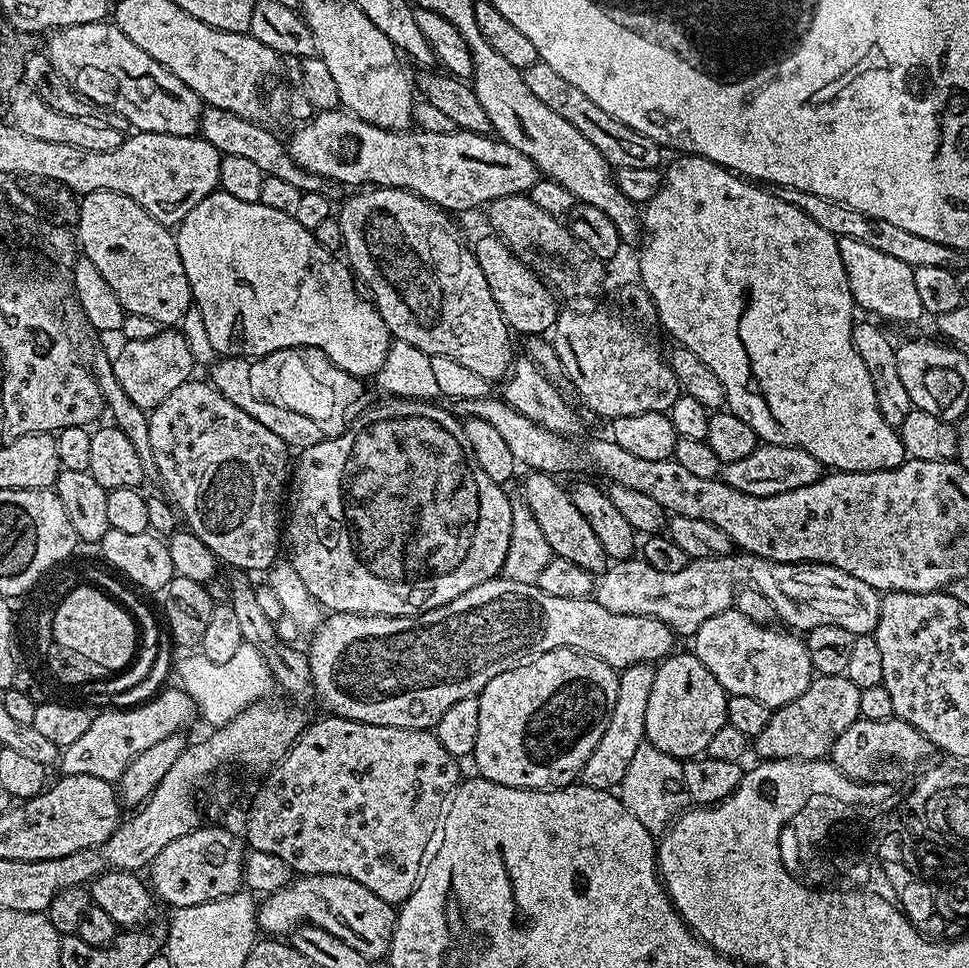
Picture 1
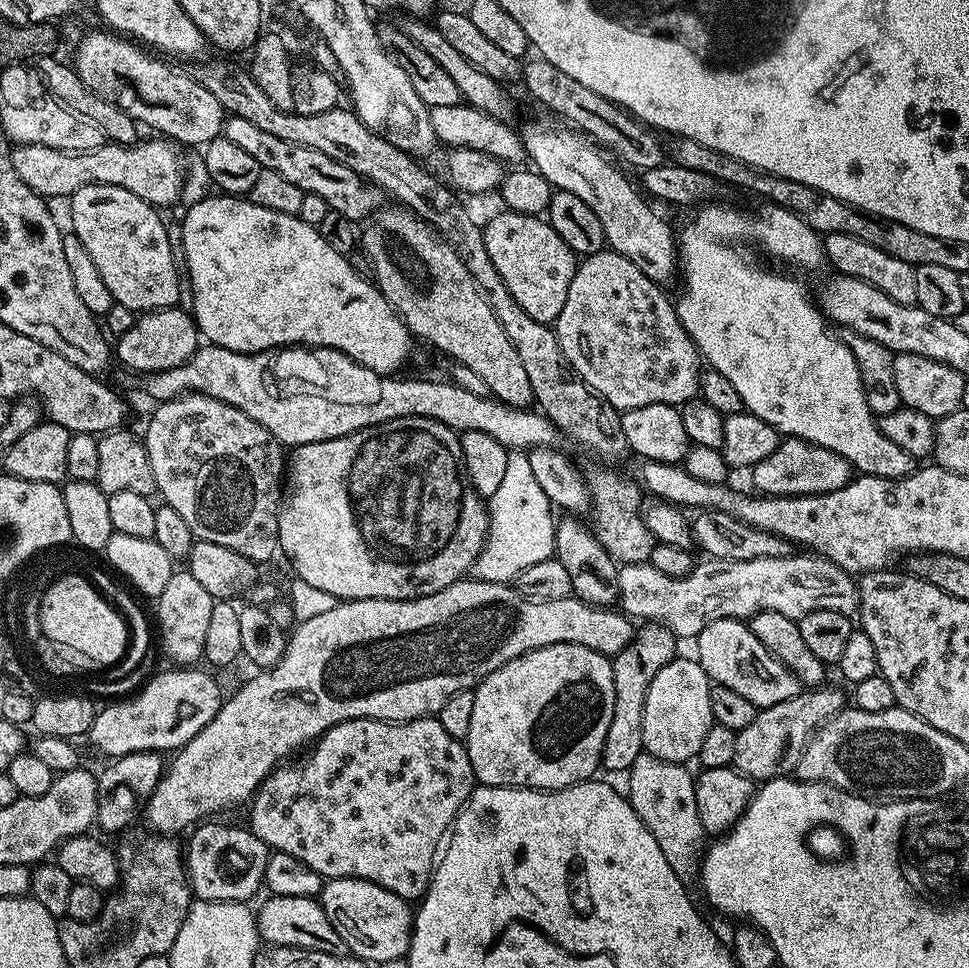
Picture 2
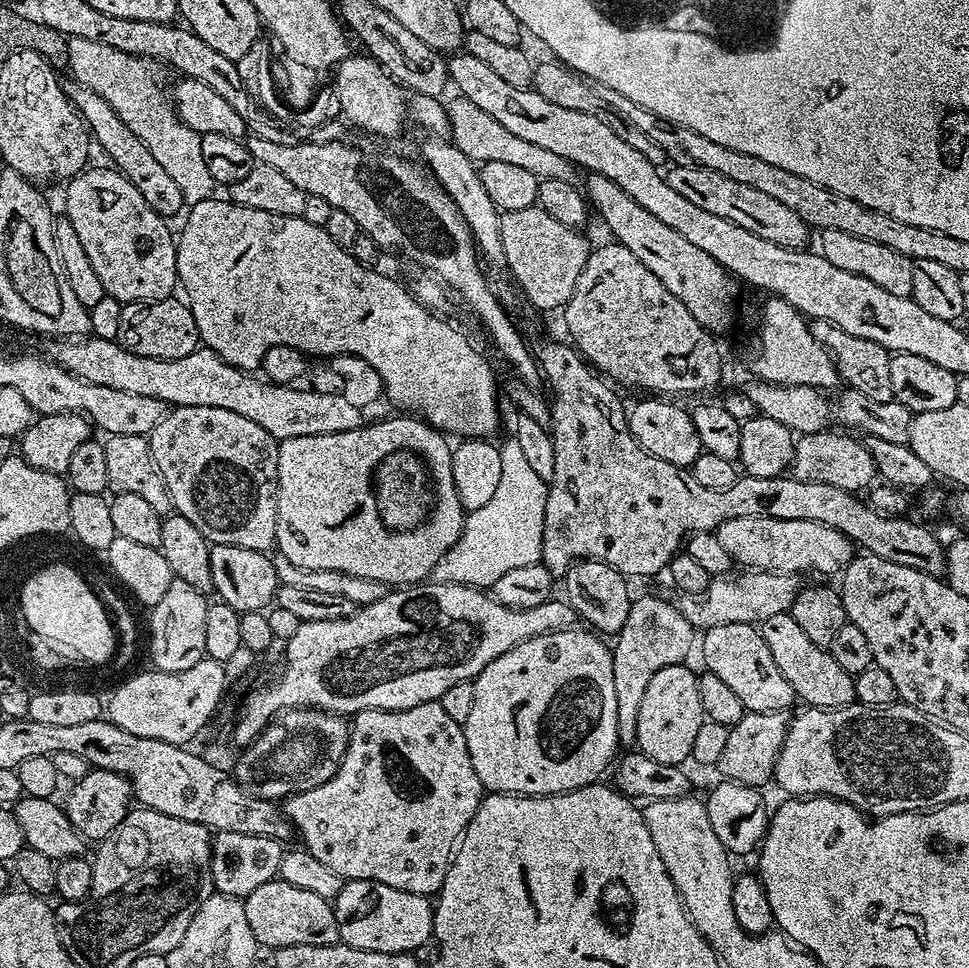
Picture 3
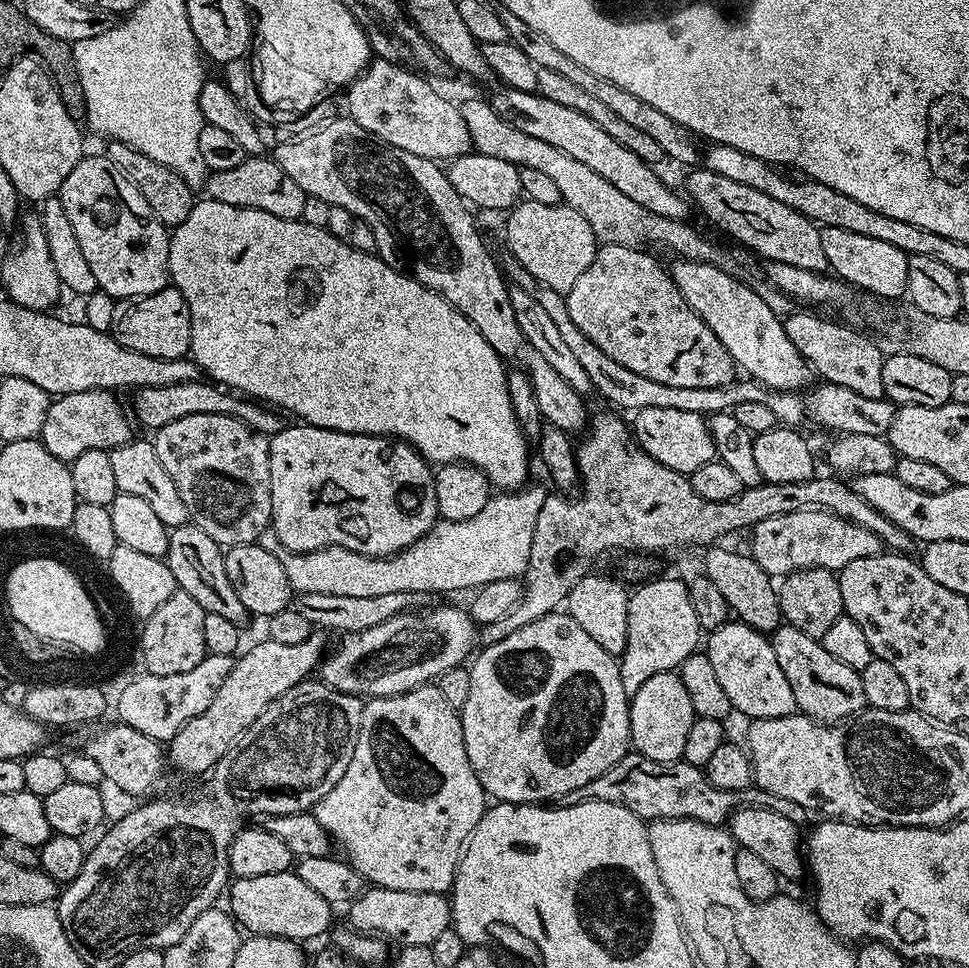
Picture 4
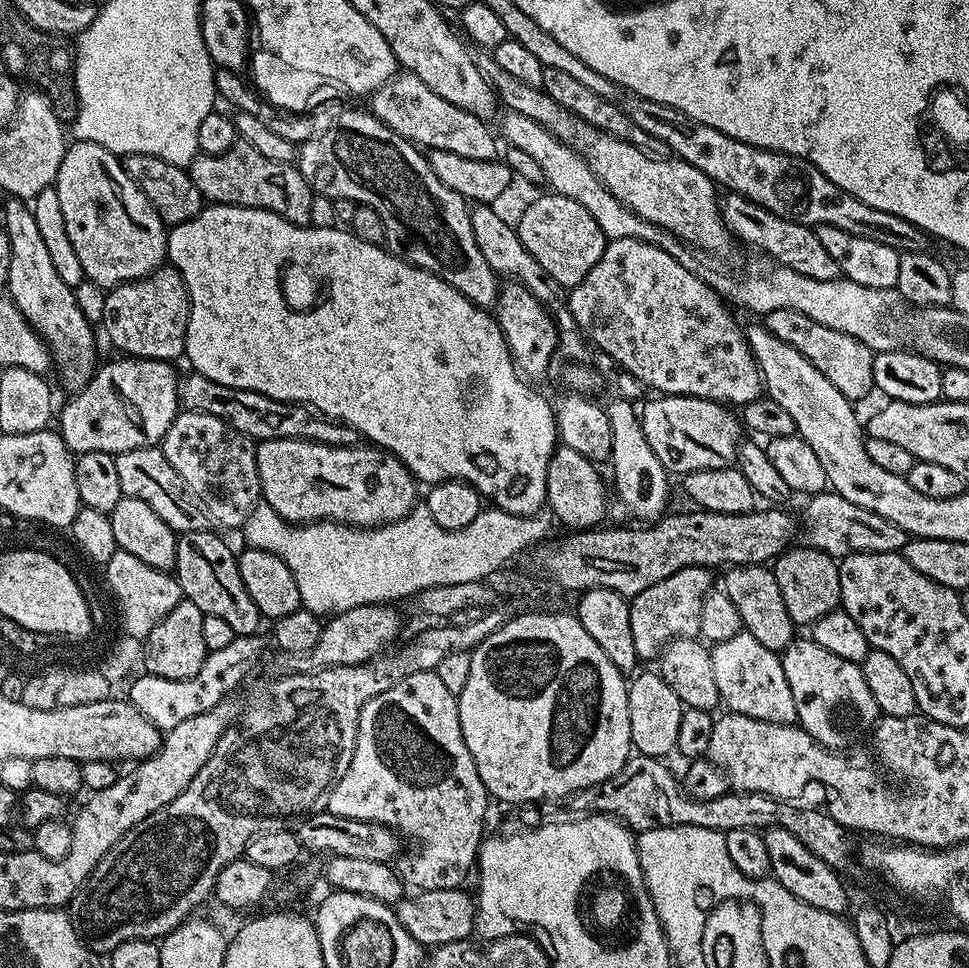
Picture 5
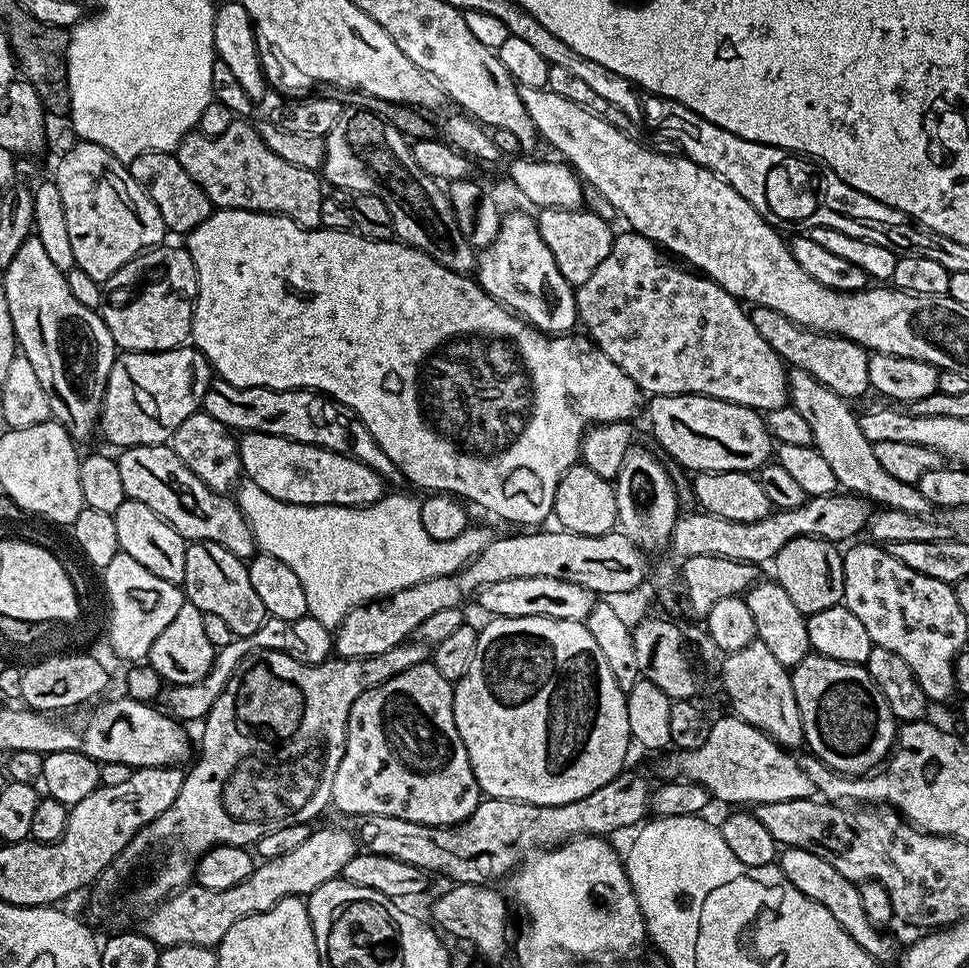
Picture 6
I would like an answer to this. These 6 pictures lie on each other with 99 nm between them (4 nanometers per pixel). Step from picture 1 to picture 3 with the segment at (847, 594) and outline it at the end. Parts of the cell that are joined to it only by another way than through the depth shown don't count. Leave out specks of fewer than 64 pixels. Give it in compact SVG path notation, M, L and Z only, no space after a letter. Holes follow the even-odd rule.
M744 570L741 571L739 574L741 576L734 576L735 574L727 574L719 578L713 579L708 589L705 590L704 594L700 596L699 599L697 599L695 602L689 603L692 605L690 605L689 608L686 608L686 615L689 622L692 624L693 629L707 630L709 628L713 628L714 626L730 626L731 624L750 624L756 626L759 625L761 620L770 618L770 614L782 614L783 612L792 611L792 604L794 603L794 601L796 601L796 595L800 593L800 589L802 587L801 581L796 581L799 579L797 579L795 575L785 574L783 572L757 572L755 570Z

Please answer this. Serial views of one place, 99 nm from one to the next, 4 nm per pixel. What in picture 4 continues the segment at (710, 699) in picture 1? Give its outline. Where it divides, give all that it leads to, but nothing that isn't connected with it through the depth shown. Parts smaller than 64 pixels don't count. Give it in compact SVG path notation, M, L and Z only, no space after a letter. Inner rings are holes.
M675 671L654 674L654 678L642 682L630 698L628 706L628 734L635 751L654 762L674 762L683 757L686 737L690 726L697 718L690 694Z

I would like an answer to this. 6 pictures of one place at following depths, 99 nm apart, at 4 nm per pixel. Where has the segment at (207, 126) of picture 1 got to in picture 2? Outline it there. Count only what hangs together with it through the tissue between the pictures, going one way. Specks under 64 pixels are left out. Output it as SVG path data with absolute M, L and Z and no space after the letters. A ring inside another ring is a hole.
M234 115L225 119L222 134L227 140L234 142L234 146L246 150L246 154L251 154L259 162L261 169L274 170L274 174L282 174L282 178L294 182L294 186L298 186L302 191L326 198L329 209L344 214L350 221L367 221L374 210L381 207L382 193L379 188L369 184L364 177L359 176L352 168L347 168L342 162L322 154L322 150L310 150L294 142L285 142L266 130L258 130L254 122Z

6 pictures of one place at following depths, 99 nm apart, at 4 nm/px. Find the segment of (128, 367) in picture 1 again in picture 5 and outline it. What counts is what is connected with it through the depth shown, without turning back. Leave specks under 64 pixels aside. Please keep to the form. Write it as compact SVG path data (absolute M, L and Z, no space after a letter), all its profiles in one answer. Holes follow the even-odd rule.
M171 266L155 268L148 276L119 284L117 288L107 289L106 314L102 325L108 331L112 344L121 348L121 353L146 360L167 360L176 362L184 356L184 339L188 329L188 291L182 274Z

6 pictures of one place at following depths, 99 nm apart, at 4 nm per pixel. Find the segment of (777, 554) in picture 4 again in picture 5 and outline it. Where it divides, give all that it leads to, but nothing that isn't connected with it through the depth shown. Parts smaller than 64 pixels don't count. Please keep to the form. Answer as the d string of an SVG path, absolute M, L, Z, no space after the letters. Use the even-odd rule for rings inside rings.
M831 490L816 493L807 503L804 508L804 524L802 520L803 531L804 528L808 531L808 536L812 539L809 540L811 547L822 550L827 556L843 558L851 552L900 552L910 539L902 526L894 526L894 522L882 518L882 514L874 514L870 510L862 510L862 506L854 506L854 502L846 502L846 498Z

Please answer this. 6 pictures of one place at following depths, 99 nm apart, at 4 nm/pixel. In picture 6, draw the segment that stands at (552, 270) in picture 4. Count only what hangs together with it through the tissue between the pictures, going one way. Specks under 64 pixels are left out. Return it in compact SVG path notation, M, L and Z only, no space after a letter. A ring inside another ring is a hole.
M581 206L574 210L542 208L539 209L535 222L536 229L542 234L542 242L546 242L550 254L554 254L554 262L558 262L558 270L562 270L562 278L566 278L566 282L574 286L586 282L586 278L594 274L595 268L606 259L606 254L610 254L612 249L613 225L587 207Z

